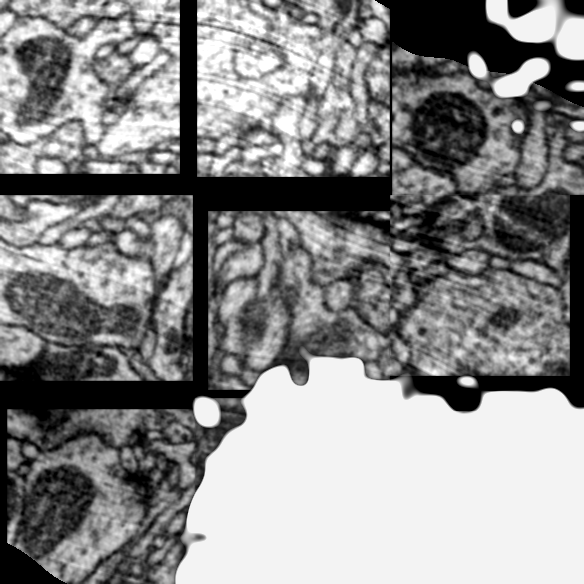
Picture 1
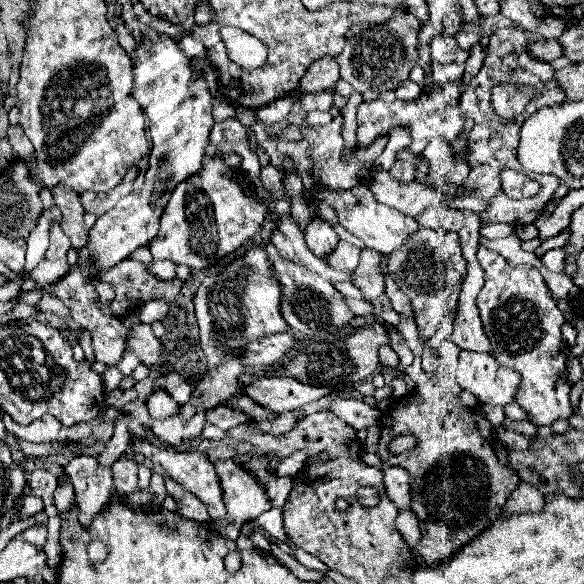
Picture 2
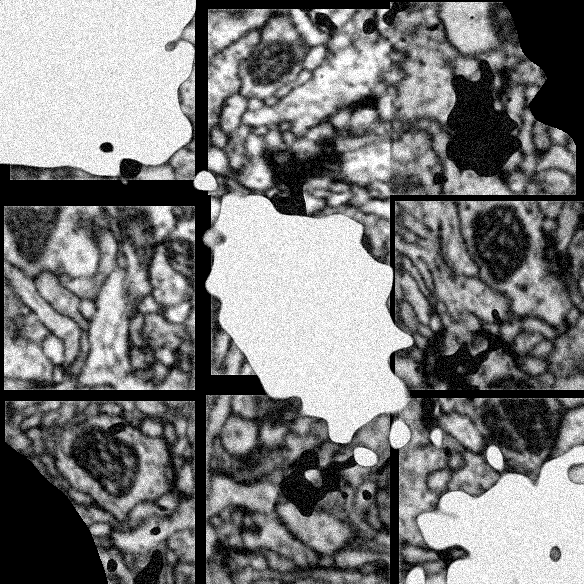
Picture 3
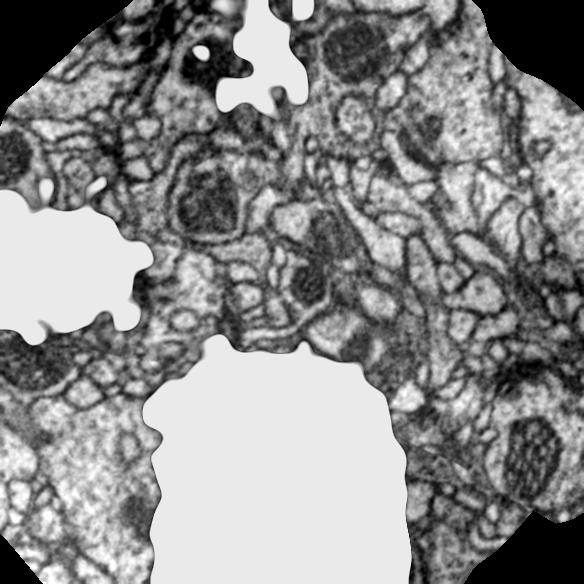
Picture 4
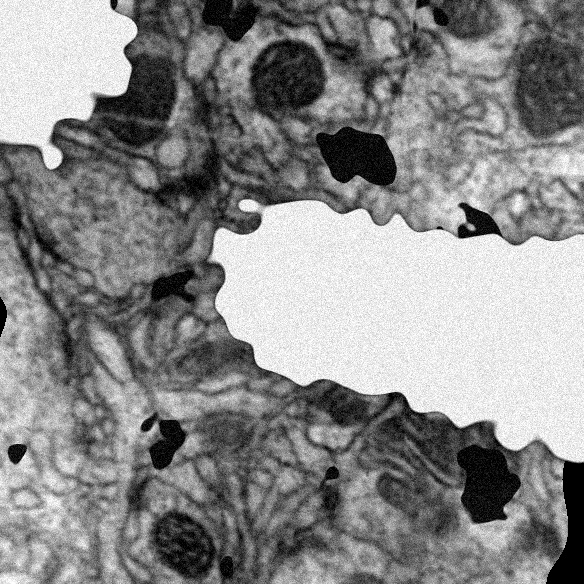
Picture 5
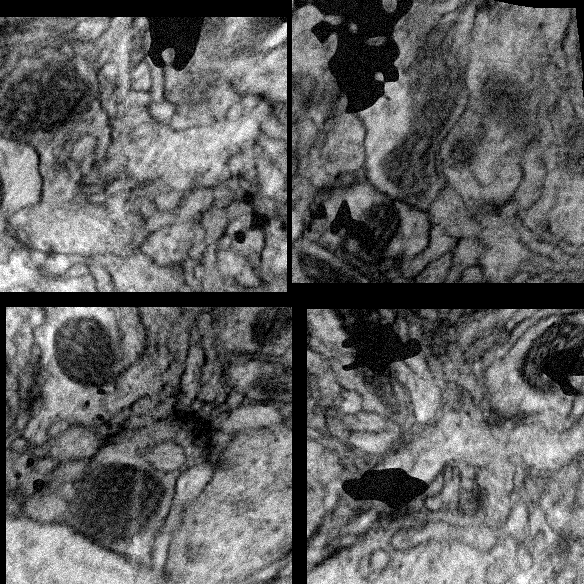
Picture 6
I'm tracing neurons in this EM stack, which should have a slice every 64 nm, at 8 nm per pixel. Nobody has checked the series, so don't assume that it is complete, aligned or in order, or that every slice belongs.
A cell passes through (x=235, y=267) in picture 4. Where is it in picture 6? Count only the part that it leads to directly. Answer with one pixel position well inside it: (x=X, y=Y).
(x=229, y=262)

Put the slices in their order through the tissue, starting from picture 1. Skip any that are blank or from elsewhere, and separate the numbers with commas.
1, 5, 6, 3, 2, 4

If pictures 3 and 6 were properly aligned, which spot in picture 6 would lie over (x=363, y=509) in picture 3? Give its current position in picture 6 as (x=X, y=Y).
(x=336, y=490)

